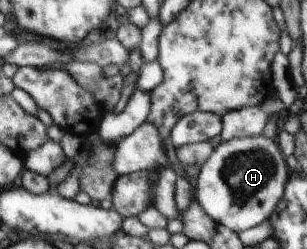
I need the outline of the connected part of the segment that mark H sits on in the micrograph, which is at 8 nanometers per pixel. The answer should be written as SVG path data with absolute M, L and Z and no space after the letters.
M259 136L220 143L201 167L197 178L198 202L217 222L237 233L259 225L274 213L282 199L290 171L275 141Z

